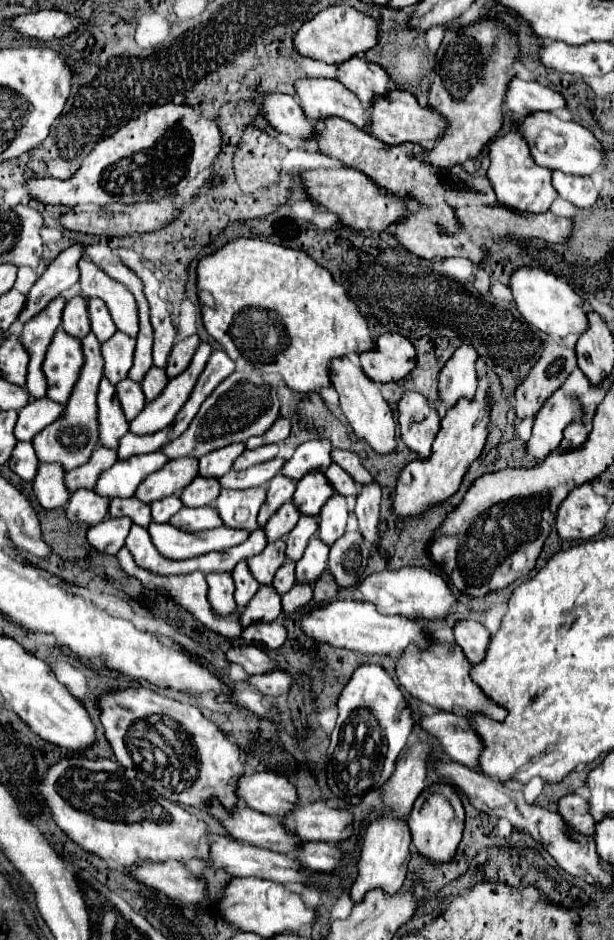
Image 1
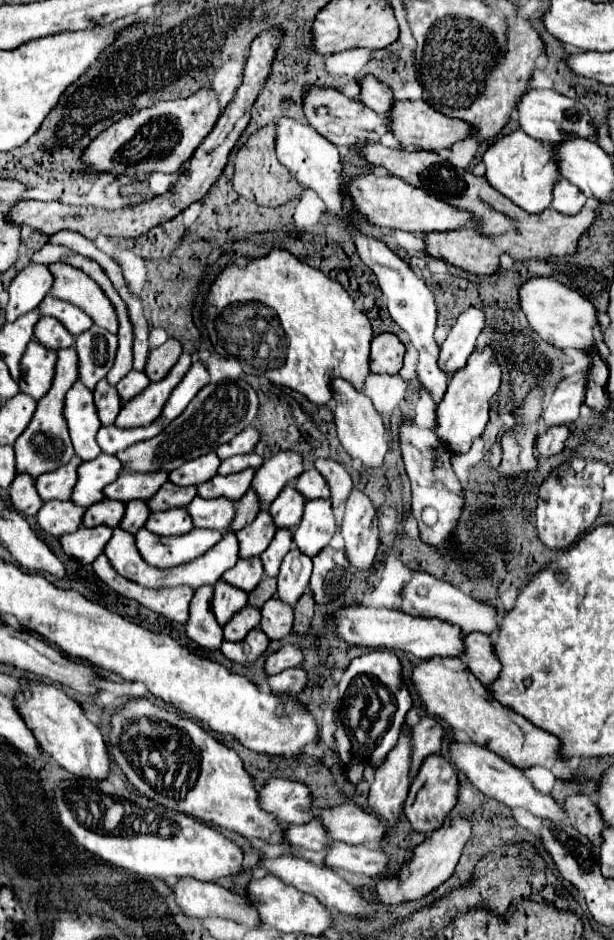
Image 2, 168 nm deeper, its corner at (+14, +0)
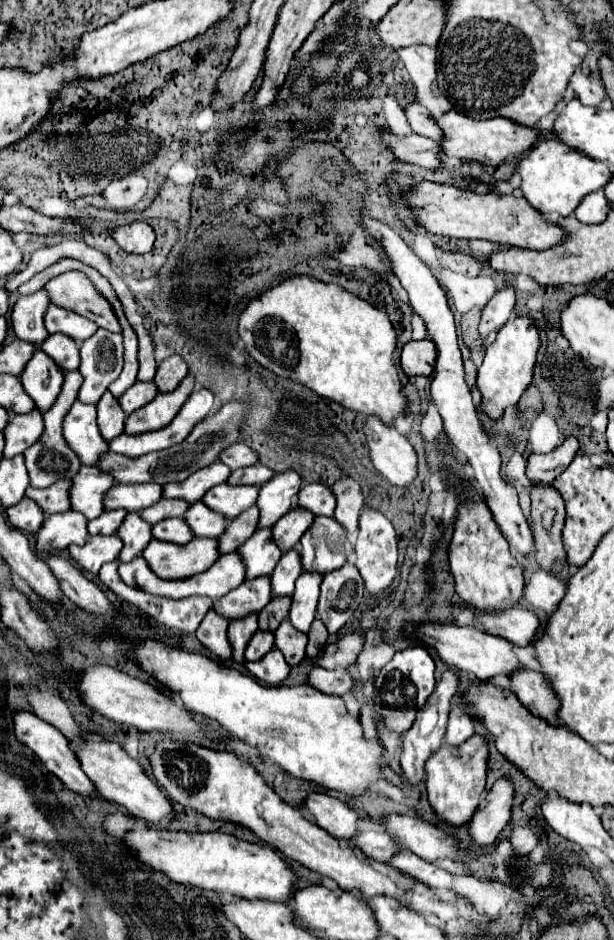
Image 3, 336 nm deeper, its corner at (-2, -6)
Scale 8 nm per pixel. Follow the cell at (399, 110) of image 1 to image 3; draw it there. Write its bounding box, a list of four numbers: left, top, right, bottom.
[436,111,540,165]

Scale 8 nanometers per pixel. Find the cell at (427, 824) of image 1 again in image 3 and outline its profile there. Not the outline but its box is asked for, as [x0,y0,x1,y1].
[426,735,488,827]

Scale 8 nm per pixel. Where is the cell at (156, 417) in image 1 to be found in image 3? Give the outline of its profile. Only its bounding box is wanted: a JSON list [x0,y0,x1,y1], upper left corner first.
[124,373,196,435]

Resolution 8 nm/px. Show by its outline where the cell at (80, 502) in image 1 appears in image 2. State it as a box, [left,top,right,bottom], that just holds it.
[36,501,84,537]

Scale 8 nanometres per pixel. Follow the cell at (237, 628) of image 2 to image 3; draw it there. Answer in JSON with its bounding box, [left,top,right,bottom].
[246,629,274,661]

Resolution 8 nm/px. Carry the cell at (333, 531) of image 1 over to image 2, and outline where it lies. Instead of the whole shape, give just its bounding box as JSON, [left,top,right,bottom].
[292,499,336,557]

